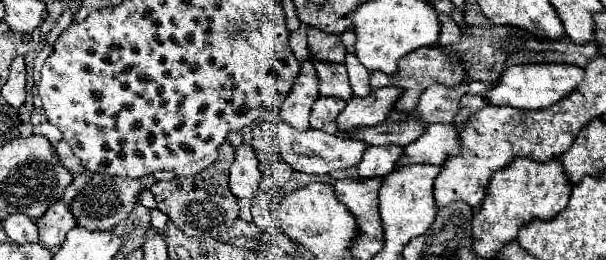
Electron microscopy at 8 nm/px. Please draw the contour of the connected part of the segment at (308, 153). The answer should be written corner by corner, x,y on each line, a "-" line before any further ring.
277,123
275,141
277,141
275,153
281,155
281,159
287,165
291,165
295,171
301,171
307,175
325,175
325,173
333,173
339,169
349,169
361,161
363,151
367,149
363,141
341,139
341,137
327,135
327,133
319,133
315,129
307,129
305,133
301,133
285,123

